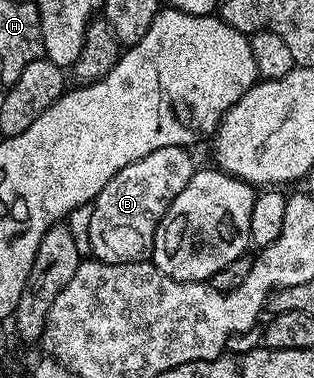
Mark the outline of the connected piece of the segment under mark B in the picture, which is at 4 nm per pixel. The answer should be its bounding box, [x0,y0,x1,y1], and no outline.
[90,147,194,263]

